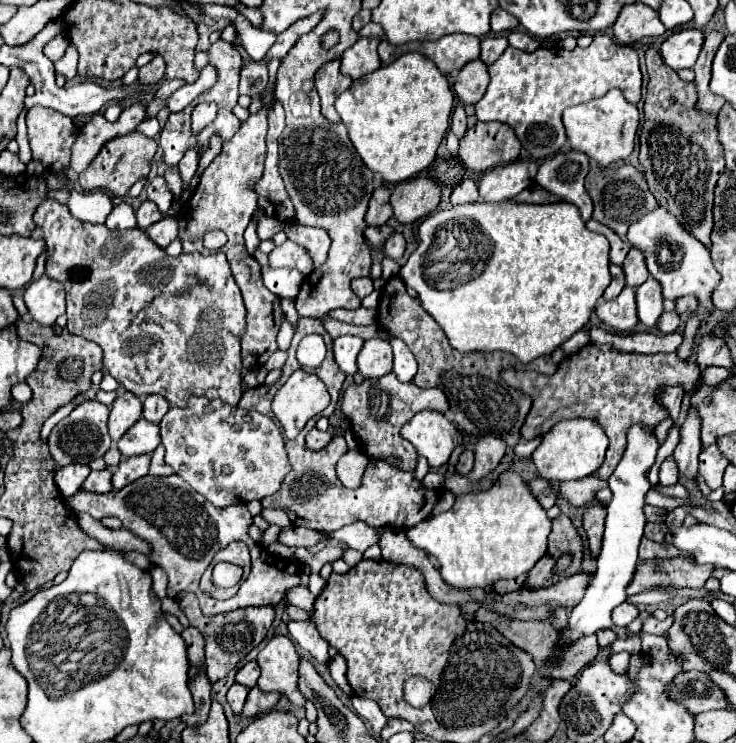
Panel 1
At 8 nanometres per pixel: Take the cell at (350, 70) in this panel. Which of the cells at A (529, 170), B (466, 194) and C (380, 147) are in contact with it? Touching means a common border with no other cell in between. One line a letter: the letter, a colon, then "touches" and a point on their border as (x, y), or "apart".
A: apart
B: apart
C: touches (368, 73)

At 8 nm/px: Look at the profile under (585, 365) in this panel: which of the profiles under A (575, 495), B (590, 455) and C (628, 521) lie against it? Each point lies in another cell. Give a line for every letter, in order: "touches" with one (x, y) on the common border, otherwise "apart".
A: touches (600, 477)
B: touches (599, 425)
C: touches (626, 443)

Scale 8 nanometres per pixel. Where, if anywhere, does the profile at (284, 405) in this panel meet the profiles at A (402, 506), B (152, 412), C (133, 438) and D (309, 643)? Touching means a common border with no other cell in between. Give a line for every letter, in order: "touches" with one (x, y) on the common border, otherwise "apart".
A: touches (301, 430)
B: apart
C: apart
D: apart

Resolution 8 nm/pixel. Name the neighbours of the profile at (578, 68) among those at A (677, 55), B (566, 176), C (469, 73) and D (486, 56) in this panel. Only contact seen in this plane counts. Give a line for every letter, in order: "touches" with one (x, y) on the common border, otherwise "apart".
A: apart
B: touches (552, 155)
C: touches (487, 84)
D: touches (498, 57)

